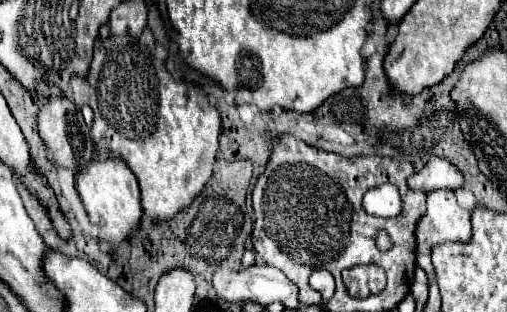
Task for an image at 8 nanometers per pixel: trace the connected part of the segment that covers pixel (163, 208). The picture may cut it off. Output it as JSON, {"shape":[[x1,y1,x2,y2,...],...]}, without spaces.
{"shape":[[144,28,140,36,132,36,132,34,124,34,124,36,108,36,106,40,96,40,94,44,94,58,92,58,92,64,90,64,90,70,86,74,86,80,82,78,72,78,72,92,74,92,74,98,78,104,88,104,94,112,94,124,92,124,92,140,96,144,96,150,102,154,110,154,110,156,122,156,128,166,132,168,132,172,136,174,138,178,138,184,140,184,140,192,142,192,142,208,146,214,150,214,150,218,170,218,174,216,174,212,190,206,190,202,202,192,202,188,206,186,206,182,210,180,210,174,212,174,212,164,216,160,216,154,218,154,218,136,222,132,220,128,220,114,218,110,210,104,210,98,206,92,202,92,200,88,194,88,194,86,188,86,184,81,175,80,170,76,170,72,166,70,164,62,156,56,156,42,154,42,154,34,150,32,150,28]]}

